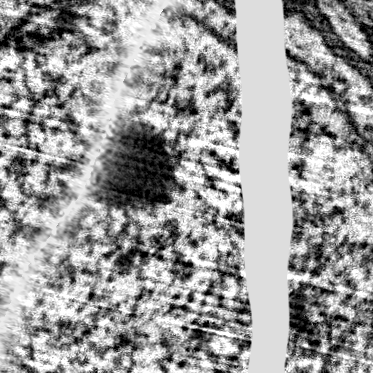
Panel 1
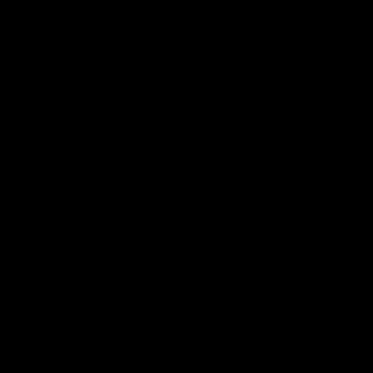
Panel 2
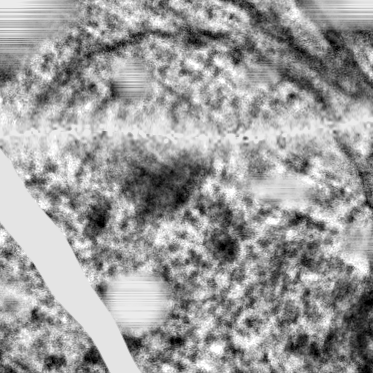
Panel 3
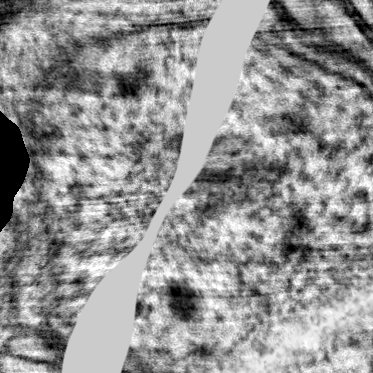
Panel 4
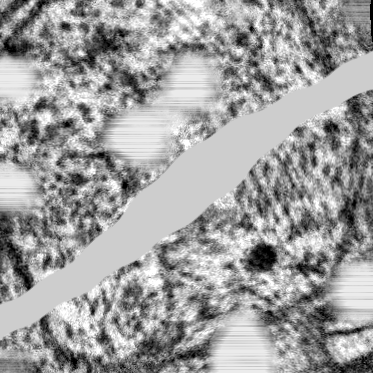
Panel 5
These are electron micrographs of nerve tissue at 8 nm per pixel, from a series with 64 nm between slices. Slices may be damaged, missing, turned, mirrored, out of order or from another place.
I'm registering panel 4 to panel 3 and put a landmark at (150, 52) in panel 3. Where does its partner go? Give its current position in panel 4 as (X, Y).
(152, 41)

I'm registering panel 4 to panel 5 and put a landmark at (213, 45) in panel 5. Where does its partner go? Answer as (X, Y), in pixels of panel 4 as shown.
(171, 138)

